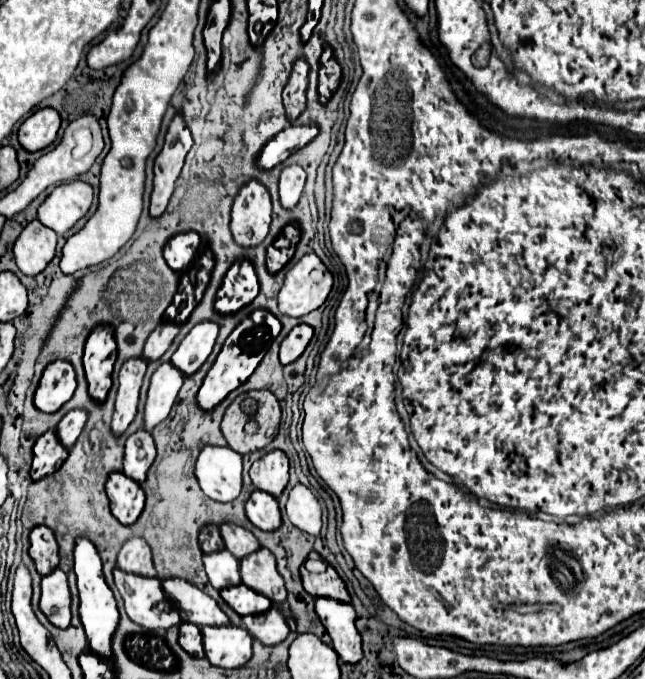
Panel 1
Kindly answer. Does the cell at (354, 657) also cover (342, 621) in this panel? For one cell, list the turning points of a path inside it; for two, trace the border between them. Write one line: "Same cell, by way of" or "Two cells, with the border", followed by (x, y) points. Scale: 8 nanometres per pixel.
Same cell, by way of (345, 640)

